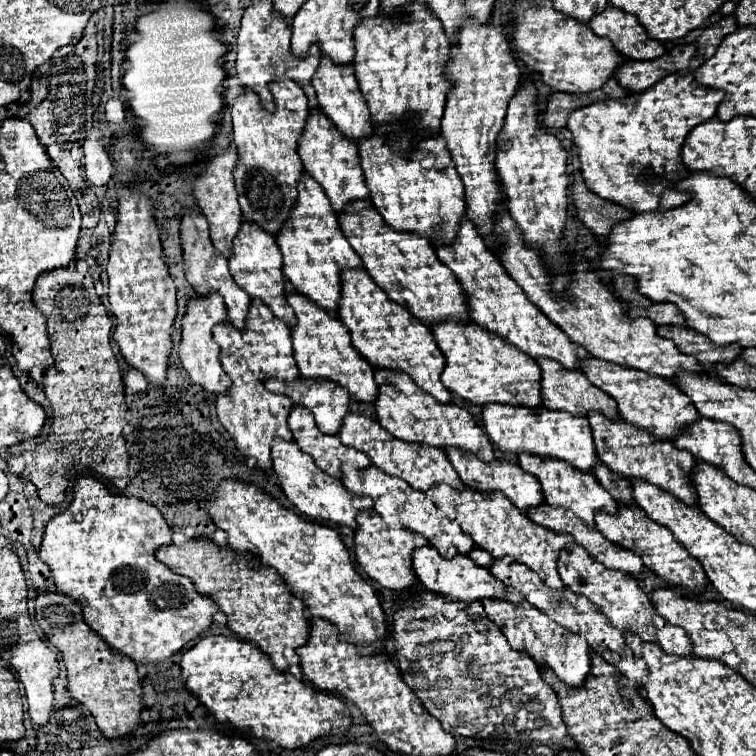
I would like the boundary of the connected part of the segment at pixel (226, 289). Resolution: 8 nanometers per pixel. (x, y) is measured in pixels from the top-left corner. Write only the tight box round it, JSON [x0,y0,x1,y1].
[180,209,250,329]

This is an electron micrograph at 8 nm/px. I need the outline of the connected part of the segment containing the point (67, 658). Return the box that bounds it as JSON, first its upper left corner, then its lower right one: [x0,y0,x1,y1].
[34,593,142,737]

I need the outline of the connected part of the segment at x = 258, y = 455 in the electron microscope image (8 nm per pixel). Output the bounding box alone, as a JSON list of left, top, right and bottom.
[216,349,292,469]

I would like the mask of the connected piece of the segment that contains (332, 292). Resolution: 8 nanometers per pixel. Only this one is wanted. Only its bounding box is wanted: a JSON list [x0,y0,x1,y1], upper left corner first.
[278,173,362,311]

